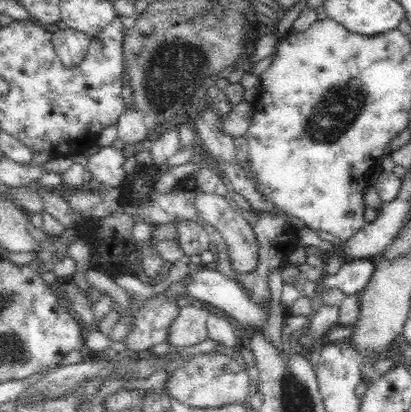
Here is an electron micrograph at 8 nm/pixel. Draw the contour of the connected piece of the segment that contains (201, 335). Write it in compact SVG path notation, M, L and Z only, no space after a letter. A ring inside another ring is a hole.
M196 303L182 308L181 317L169 331L167 340L176 348L189 348L207 340L207 322L211 312Z

